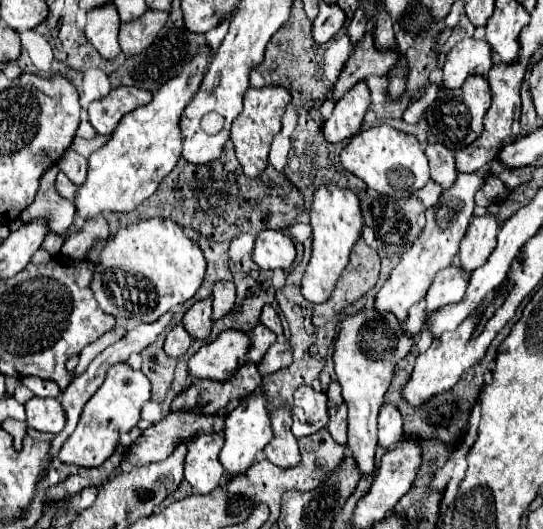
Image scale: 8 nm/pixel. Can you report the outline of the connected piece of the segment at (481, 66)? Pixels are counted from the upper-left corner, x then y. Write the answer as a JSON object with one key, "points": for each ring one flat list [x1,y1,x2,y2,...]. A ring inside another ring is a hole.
{"points":[[462,39,450,49,444,63,444,87,458,89,470,75,486,75,492,67,492,47,484,39]]}

